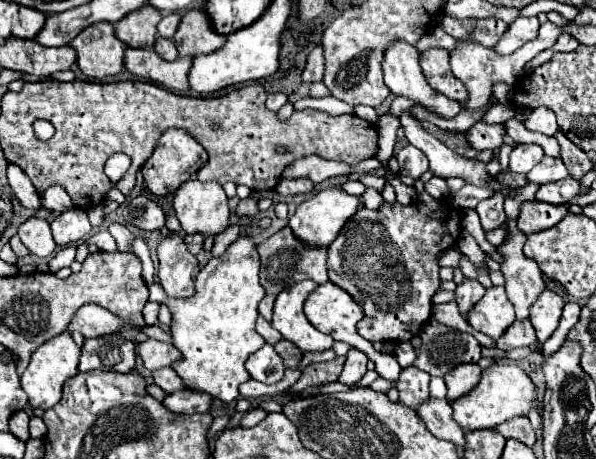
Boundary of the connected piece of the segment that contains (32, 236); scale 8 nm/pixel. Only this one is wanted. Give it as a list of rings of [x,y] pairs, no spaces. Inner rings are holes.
[[[41,217],[27,219],[19,227],[19,237],[21,237],[23,245],[37,257],[51,257],[57,249],[57,243],[51,233],[51,225],[49,225],[49,221],[45,221]]]

